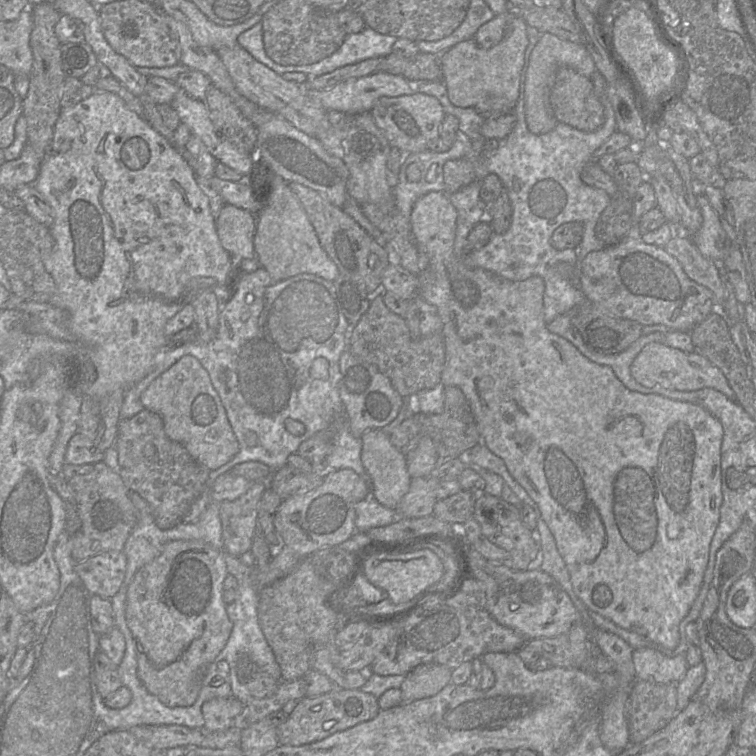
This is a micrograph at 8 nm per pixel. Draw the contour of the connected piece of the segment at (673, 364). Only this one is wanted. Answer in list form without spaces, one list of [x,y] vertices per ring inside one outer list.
[[[662,342],[647,344],[636,356],[630,367],[631,375],[641,385],[651,388],[660,386],[676,391],[696,391],[703,388],[713,388],[731,401],[737,401],[736,394],[722,371],[705,357],[695,352],[684,352],[667,346]]]

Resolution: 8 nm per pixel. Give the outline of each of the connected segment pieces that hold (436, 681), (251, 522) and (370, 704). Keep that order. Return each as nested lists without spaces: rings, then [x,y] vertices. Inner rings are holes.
[[[435,663],[417,666],[405,675],[400,686],[401,704],[436,695],[450,683],[451,673],[447,666]]]
[[[264,481],[253,482],[237,499],[219,504],[224,551],[230,555],[240,558],[251,550],[257,531],[257,506],[266,488]]]
[[[338,689],[316,697],[304,697],[277,729],[279,745],[302,746],[374,719],[380,711],[378,699],[361,690]]]

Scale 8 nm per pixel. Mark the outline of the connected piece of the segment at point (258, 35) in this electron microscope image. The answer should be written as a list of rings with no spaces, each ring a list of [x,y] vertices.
[[[258,22],[252,28],[243,32],[237,39],[237,44],[247,51],[255,60],[268,67],[278,75],[287,72],[300,72],[309,75],[309,71],[314,68],[324,68],[324,66],[316,62],[310,65],[303,66],[282,66],[271,60],[265,53],[262,37],[262,24]]]

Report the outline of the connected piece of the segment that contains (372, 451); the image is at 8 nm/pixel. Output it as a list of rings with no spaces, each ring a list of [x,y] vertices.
[[[381,429],[366,431],[361,436],[361,462],[372,481],[372,489],[377,501],[389,508],[396,509],[400,499],[409,489],[409,476],[405,455],[399,452],[390,442],[389,436]]]

